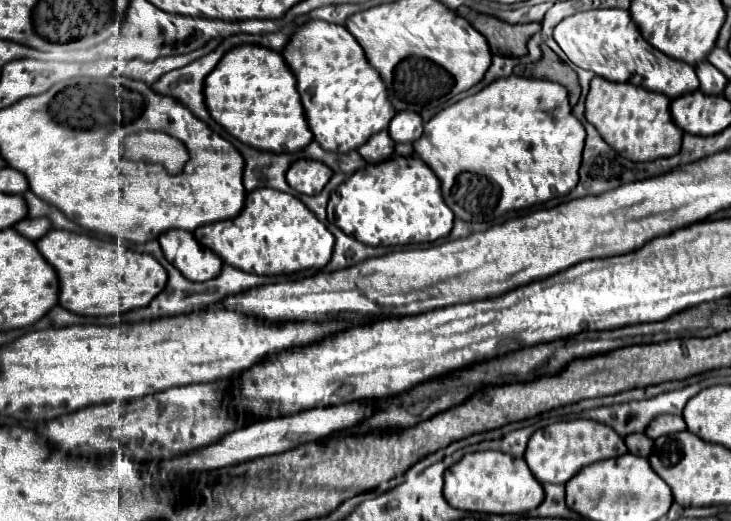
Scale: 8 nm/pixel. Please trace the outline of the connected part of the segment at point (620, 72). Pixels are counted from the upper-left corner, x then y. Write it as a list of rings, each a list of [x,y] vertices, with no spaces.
[[[590,10],[574,14],[556,26],[554,40],[572,64],[590,70],[604,80],[636,84],[644,90],[666,94],[668,98],[692,94],[692,90],[698,90],[700,86],[694,66],[674,60],[650,46],[628,10]]]

